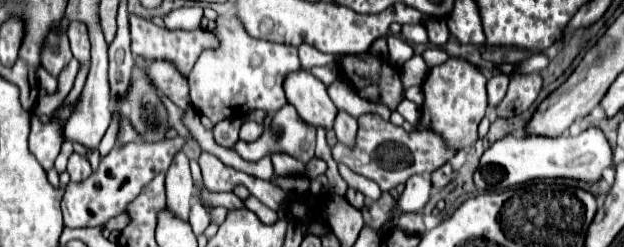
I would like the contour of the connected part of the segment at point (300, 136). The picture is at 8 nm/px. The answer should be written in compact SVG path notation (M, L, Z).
M287 103L273 115L271 127L265 127L259 141L237 141L233 149L247 161L259 161L265 155L283 151L307 163L315 153L315 127L307 125L297 109Z

